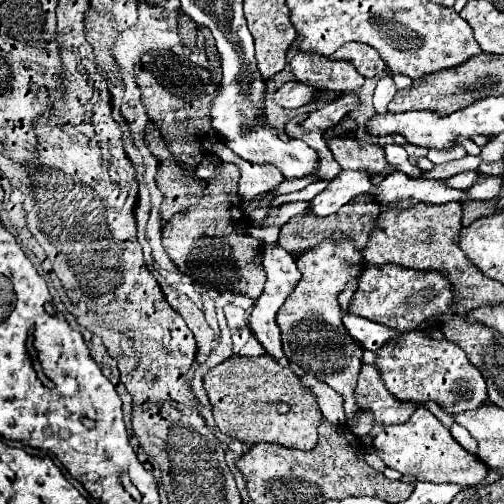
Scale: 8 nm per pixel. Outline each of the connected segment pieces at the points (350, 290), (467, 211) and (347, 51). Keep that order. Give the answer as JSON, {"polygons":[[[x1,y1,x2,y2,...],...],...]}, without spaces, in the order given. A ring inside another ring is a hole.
{"polygons":[[[353,280,351,284,347,284,347,288,339,294,339,304,341,304,343,312,347,312,347,310,349,310,349,304,351,304,351,298,353,298,355,290,357,290,357,280]],[[469,200,469,202,461,202,461,206,463,206,463,224,471,224,471,222,475,222,477,218,495,212,495,206,493,206,491,202]],[[361,42,343,44,335,54,331,54,331,58,351,60,353,66,357,68,357,72,365,78,373,78,373,76,381,74,387,68,383,58,377,54,377,50,367,46,367,44,361,44]]]}

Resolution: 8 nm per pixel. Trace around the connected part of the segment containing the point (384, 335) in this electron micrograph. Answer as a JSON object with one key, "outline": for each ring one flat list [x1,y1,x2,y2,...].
{"outline":[[347,312,343,316,343,324,345,324,347,332,351,332,351,336,355,340,359,340,359,344,363,344,365,350,379,350,385,342,395,340,395,338,399,338,399,336,405,334,401,330,389,328,385,324,367,320,367,318,357,316,357,314,351,314,351,312]]}

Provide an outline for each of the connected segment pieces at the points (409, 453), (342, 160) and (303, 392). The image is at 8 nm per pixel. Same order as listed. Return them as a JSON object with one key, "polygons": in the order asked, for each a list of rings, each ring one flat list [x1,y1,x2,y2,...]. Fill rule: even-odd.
{"polygons":[[[417,408,411,420,399,426,387,426,375,436,373,446,387,468,401,472,403,476,413,476,421,482,447,482,459,486,477,486,487,478,487,466,467,452,427,408]],[[335,136,327,140,327,146,343,170,365,170,369,176,395,172,385,158,385,148,375,140,363,142,355,136]],[[231,356,205,374,203,386,211,400,217,428,233,440,241,440,245,444,275,442,297,450,315,448,319,440,317,428,321,424,317,396,311,388,301,384,299,374,295,374,289,366,281,366,271,356],[281,402,291,406,289,414,281,414,277,410]]]}

